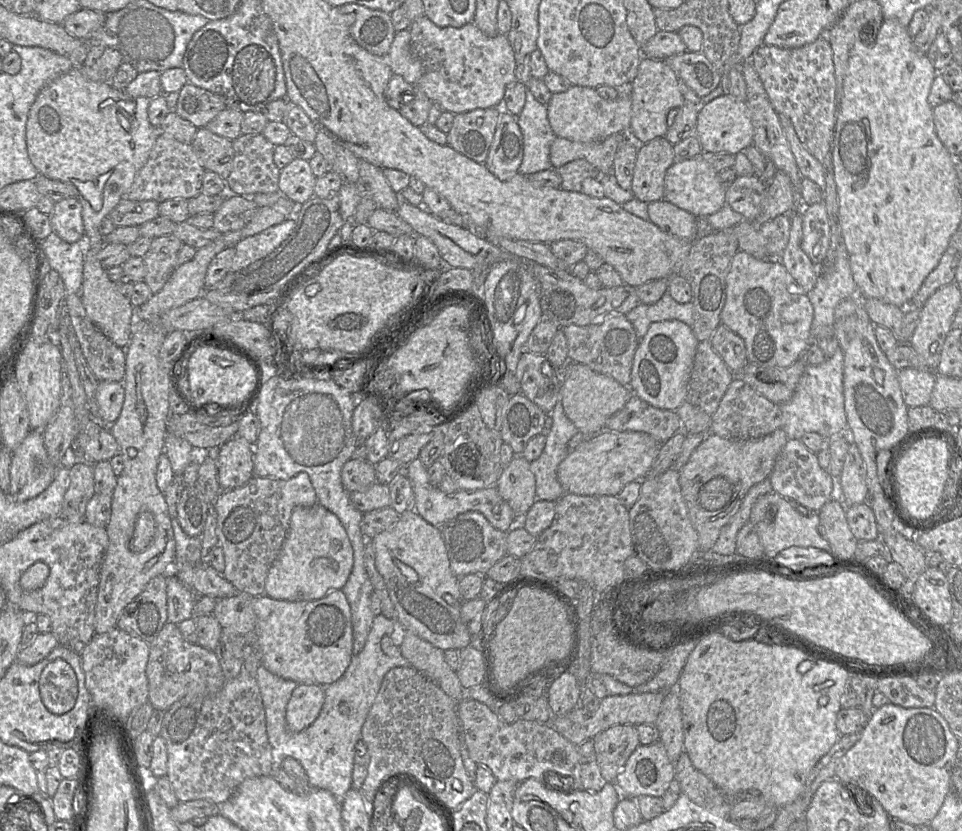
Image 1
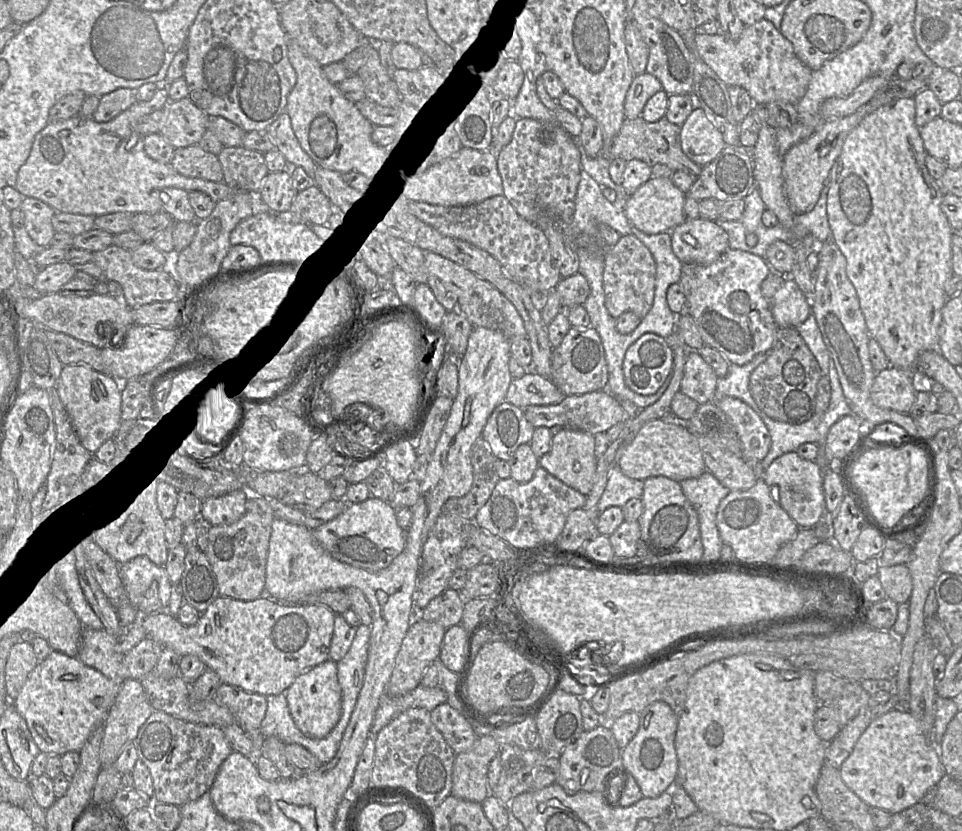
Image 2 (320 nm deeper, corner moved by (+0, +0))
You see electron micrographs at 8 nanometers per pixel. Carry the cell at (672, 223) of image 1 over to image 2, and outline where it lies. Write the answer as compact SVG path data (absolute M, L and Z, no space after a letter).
M700 217L674 227L671 242L682 263L708 265L730 249L728 233L717 222Z

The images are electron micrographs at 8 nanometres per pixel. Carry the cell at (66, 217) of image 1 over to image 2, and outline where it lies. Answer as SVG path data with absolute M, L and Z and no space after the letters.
M23 198L18 208L24 217L24 228L39 248L49 247L55 231L52 218L55 210L36 198Z

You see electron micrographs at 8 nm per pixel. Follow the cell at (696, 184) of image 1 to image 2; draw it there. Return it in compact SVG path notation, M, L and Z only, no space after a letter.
M652 177L627 198L623 211L631 226L646 234L671 232L684 222L685 200L686 194L674 185L670 177Z

